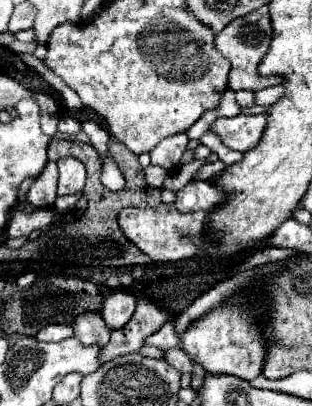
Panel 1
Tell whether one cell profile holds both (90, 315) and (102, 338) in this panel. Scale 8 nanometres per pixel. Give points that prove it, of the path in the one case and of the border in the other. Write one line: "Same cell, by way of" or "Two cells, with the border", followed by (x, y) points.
Same cell, by way of (97, 327)

